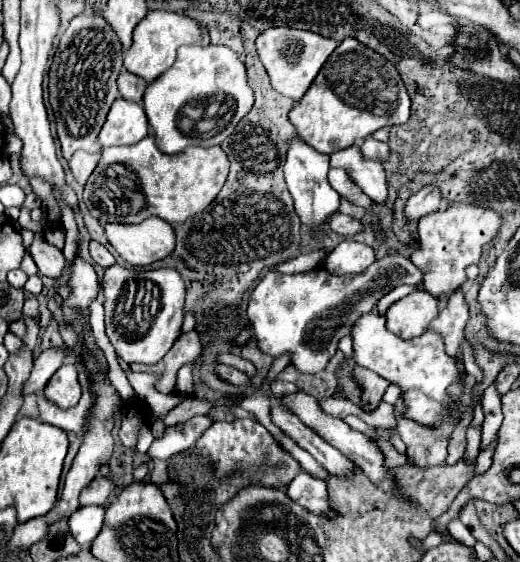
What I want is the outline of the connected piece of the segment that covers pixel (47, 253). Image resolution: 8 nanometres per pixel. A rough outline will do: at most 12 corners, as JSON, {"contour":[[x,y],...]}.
{"contour":[[34,234],[32,260],[42,276],[56,280],[66,272],[66,258]]}

